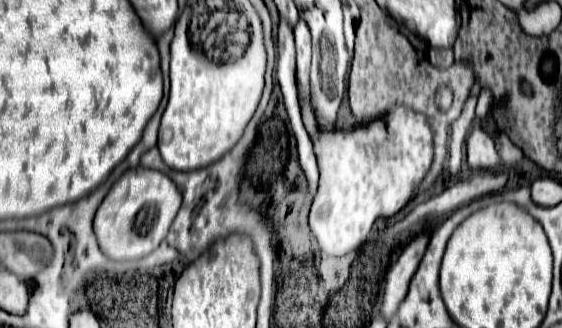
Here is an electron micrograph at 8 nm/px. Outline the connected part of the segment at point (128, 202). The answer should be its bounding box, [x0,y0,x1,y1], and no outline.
[93,167,181,261]

